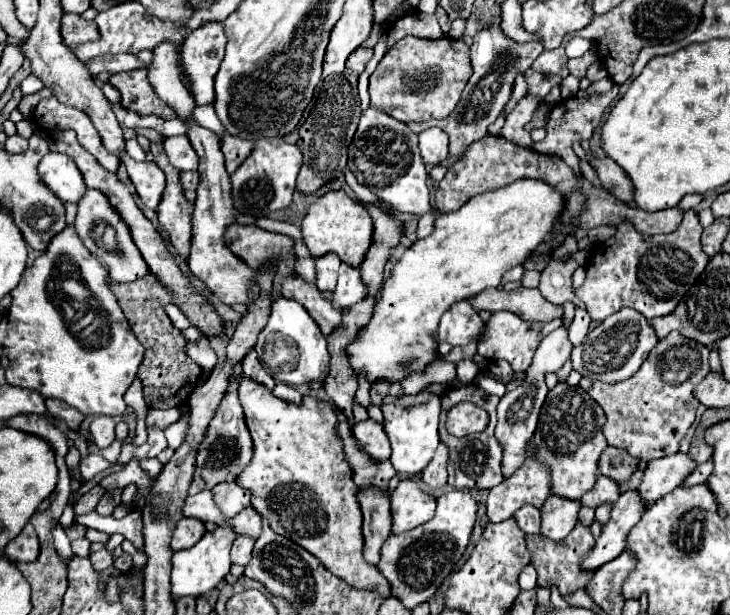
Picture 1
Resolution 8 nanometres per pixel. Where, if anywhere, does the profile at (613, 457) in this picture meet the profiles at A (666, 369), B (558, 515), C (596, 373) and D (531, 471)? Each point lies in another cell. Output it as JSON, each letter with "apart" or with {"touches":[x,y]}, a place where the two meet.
{"A":{"touches":[625,451]},"B":"apart","C":"apart","D":"apart"}

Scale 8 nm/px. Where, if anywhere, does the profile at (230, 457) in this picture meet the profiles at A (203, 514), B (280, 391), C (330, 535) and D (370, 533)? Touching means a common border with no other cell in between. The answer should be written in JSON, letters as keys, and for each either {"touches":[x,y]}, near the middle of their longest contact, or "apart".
{"A":{"touches":[199,492]},"B":"apart","C":{"touches":[243,413]},"D":"apart"}

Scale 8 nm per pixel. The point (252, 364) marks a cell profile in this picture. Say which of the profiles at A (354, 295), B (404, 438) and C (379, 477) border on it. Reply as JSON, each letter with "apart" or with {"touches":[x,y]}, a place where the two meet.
{"A":"apart","B":"apart","C":"apart"}

